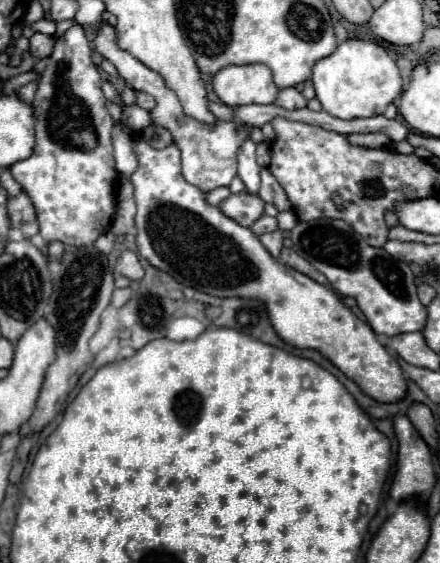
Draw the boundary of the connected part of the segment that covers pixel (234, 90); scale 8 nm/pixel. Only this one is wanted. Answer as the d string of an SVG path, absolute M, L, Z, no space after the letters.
M264 64L226 66L212 76L212 88L220 102L228 106L272 104L278 96L272 72Z

